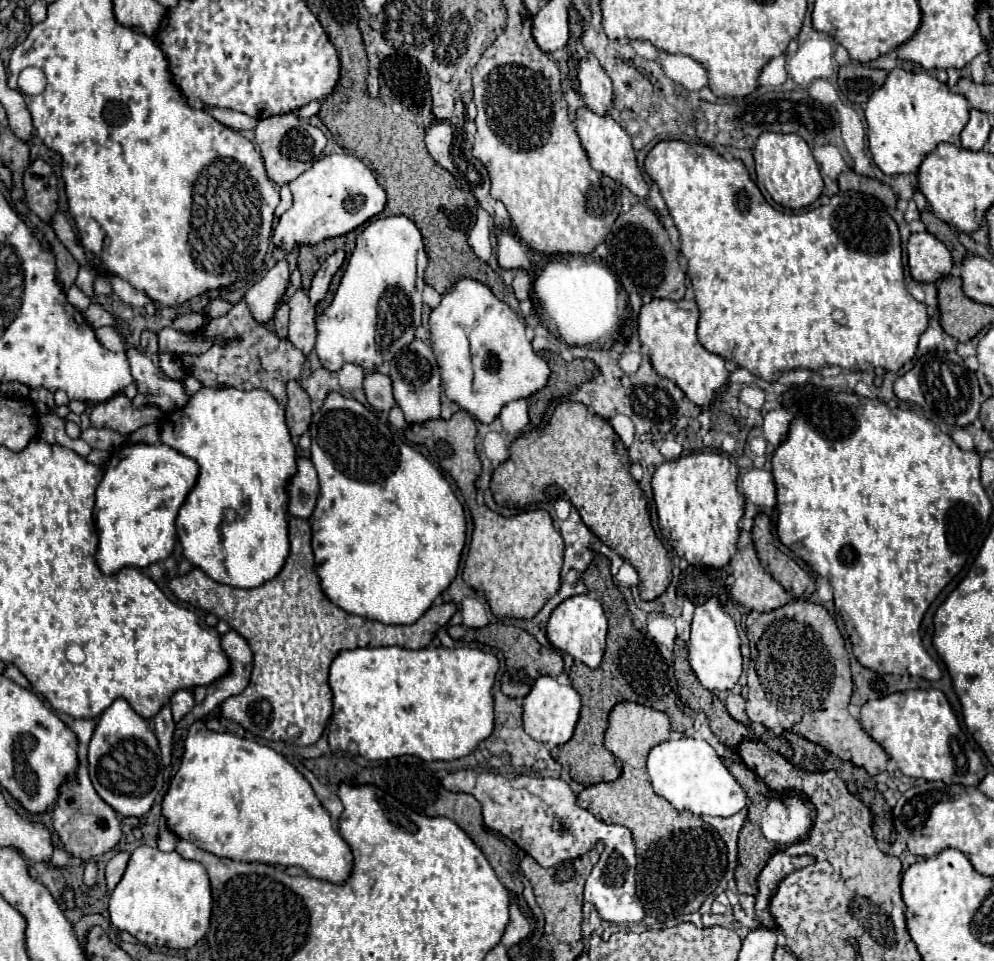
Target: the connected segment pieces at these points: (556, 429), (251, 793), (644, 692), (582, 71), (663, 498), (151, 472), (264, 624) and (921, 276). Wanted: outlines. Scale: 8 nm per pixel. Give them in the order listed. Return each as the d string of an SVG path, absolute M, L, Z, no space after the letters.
M564 401L554 409L546 427L538 431L522 433L512 441L510 457L492 471L490 491L494 495L494 501L502 507L526 507L530 503L554 503L566 497L580 511L580 517L588 525L588 529L596 537L600 537L602 543L614 549L622 559L626 559L628 563L636 567L638 579L640 579L638 581L640 597L644 601L652 601L670 585L672 567L670 567L668 551L663 541L654 533L650 513L646 507L647 499L628 469L630 469L628 451L622 445L616 431L612 429L612 425L606 419L590 413L586 405L576 403L576 401Z
M196 721L188 729L182 763L162 799L162 815L168 829L178 839L190 841L218 857L286 867L298 865L306 869L308 875L332 883L346 881L348 873L352 871L352 851L348 849L348 843L332 827L330 815L320 805L312 787L296 771L296 767L274 749L232 733L210 731L206 729L204 721Z
M596 555L590 563L590 567L582 573L584 585L598 597L598 601L604 605L604 613L608 619L608 637L606 637L606 651L602 657L602 663L598 669L590 669L580 661L574 661L570 667L570 681L572 687L580 693L582 697L582 709L580 709L580 719L576 723L576 731L572 739L552 753L554 759L562 765L570 767L570 777L582 785L594 785L602 781L614 781L620 771L622 763L616 759L606 747L604 747L604 731L608 727L608 713L618 701L634 701L634 703L644 703L646 707L654 707L658 711L664 711L670 717L672 729L684 733L692 727L692 717L688 717L684 711L678 709L676 705L676 695L668 683L666 675L666 661L658 653L656 645L642 635L638 629L634 629L630 611L626 607L624 595L620 589L614 585L612 575L610 575L610 561L604 555Z
M592 53L578 61L578 93L594 113L608 113L612 107L612 81Z
M690 453L662 463L654 477L654 501L662 537L690 565L724 567L736 553L738 521L744 515L744 497L736 487L738 467L720 453Z
M164 443L126 445L112 453L96 489L94 521L98 531L96 563L104 575L122 567L148 567L166 559L176 543L176 513L196 483L196 461Z
M300 517L288 519L290 555L282 571L260 587L238 589L216 583L202 569L194 567L182 577L170 579L170 591L195 608L208 609L238 631L254 653L254 669L248 687L222 703L222 717L240 723L256 737L270 741L286 741L286 729L298 725L302 729L298 745L312 745L320 739L332 715L332 691L328 685L328 669L342 649L354 647L388 647L424 649L434 633L444 627L456 611L454 603L432 605L412 625L382 625L358 615L350 615L336 607L320 589L314 569L310 523Z
M912 233L908 239L908 267L918 283L936 283L950 275L952 257L932 233Z

